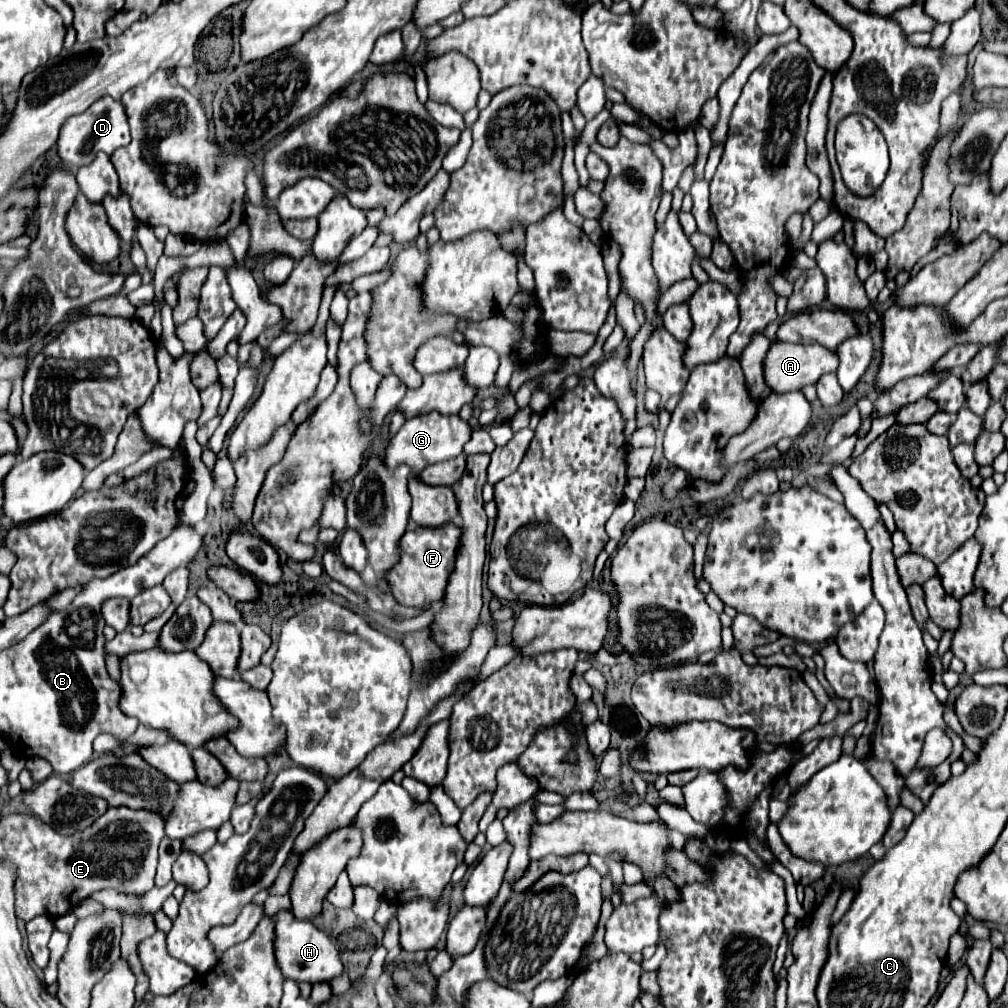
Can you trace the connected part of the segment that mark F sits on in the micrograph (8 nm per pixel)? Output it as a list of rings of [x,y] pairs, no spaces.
[[[454,524],[406,530],[402,536],[402,558],[386,572],[386,582],[390,582],[390,594],[402,606],[428,608],[432,602],[442,600],[444,586],[450,572],[454,570],[454,554],[460,540],[460,528]]]

